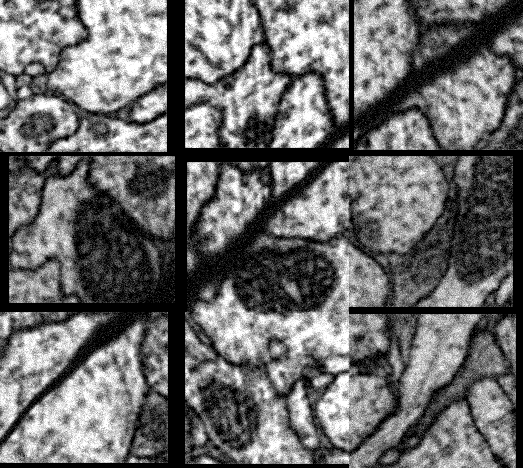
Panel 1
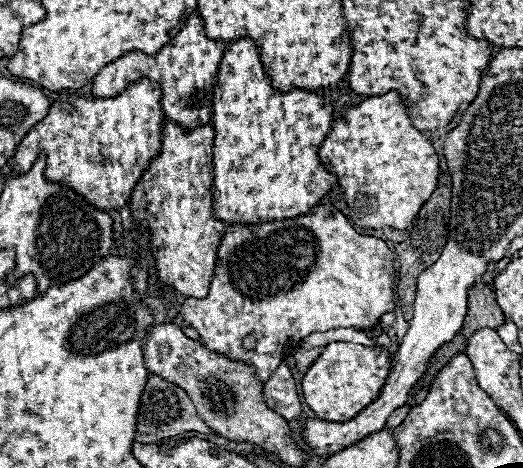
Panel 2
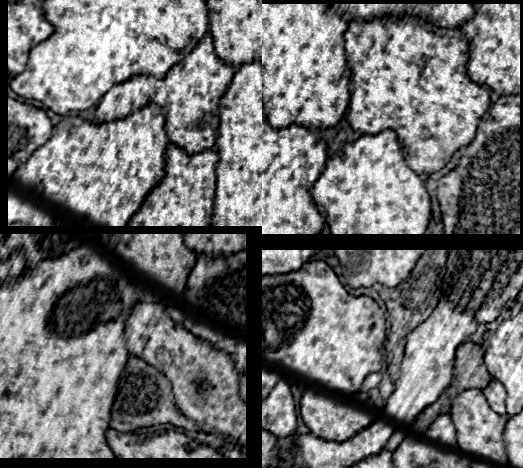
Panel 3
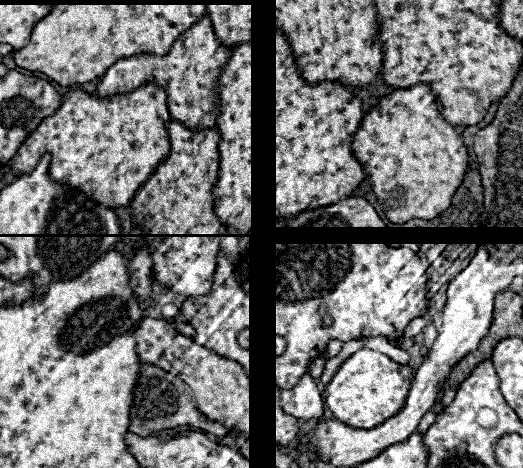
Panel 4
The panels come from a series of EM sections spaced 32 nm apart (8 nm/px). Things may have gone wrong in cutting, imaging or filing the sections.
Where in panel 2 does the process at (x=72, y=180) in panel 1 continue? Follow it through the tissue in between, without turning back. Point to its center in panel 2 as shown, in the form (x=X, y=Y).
(x=55, y=233)

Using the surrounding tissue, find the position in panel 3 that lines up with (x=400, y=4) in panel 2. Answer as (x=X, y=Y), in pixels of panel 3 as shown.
(x=404, y=42)

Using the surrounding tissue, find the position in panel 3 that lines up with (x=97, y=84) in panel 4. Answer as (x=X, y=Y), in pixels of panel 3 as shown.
(x=93, y=110)

